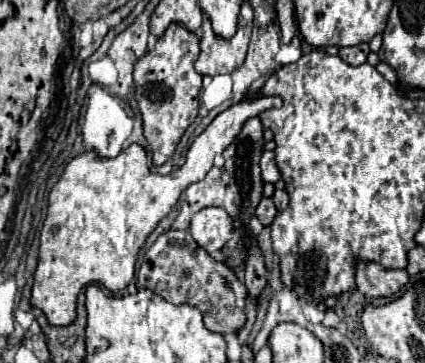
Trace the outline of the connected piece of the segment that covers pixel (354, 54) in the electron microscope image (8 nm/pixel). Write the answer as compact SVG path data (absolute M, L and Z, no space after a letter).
M361 43L361 45L349 47L349 49L341 49L339 57L349 65L361 65L367 61L367 53L370 53L368 43Z

